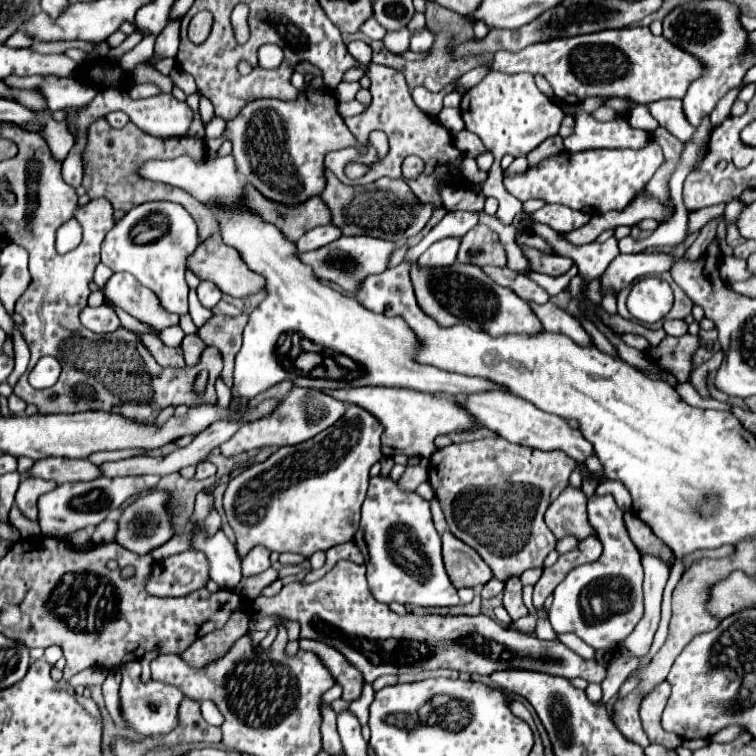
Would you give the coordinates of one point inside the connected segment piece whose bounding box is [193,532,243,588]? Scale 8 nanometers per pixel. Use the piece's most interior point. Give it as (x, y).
(225, 563)

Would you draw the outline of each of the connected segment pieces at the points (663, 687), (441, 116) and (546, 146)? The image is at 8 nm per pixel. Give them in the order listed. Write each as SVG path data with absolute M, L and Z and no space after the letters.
M661 682L645 700L641 702L641 722L645 726L645 732L653 744L663 744L667 748L681 746L681 738L677 734L665 732L661 728L661 714L665 710L665 704L669 700L671 686L667 682Z
M444 107L437 115L439 122L445 126L448 131L455 135L465 129L465 124L461 116L461 109Z
M551 136L549 140L541 142L533 152L527 154L527 160L529 160L529 166L535 166L539 164L543 158L547 156L555 156L563 150L563 138L561 136Z

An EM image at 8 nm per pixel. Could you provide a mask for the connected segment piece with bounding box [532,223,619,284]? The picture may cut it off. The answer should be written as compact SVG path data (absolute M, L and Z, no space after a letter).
M533 223L532 230L542 237L557 254L564 254L575 261L579 266L579 272L585 278L585 284L591 282L593 278L599 278L601 272L605 272L605 268L609 266L609 262L619 254L617 238L609 238L607 242L591 242L584 246L565 242L560 234L540 223Z

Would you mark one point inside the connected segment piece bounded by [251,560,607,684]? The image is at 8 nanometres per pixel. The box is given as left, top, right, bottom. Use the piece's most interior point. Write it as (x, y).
(339, 610)

